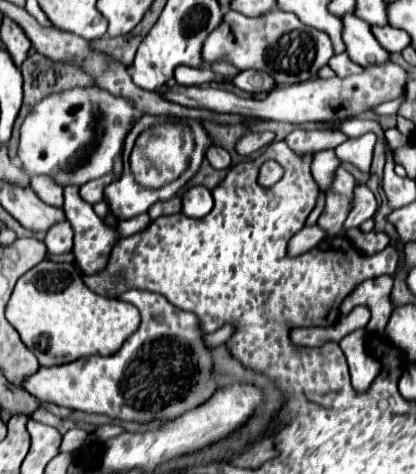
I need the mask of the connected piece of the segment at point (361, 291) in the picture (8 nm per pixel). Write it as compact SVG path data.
M379 276L379 278L371 278L361 282L341 304L341 314L347 316L355 306L365 304L371 310L371 320L367 324L367 330L383 334L385 324L391 316L391 300L389 300L389 292L393 288L393 276Z

